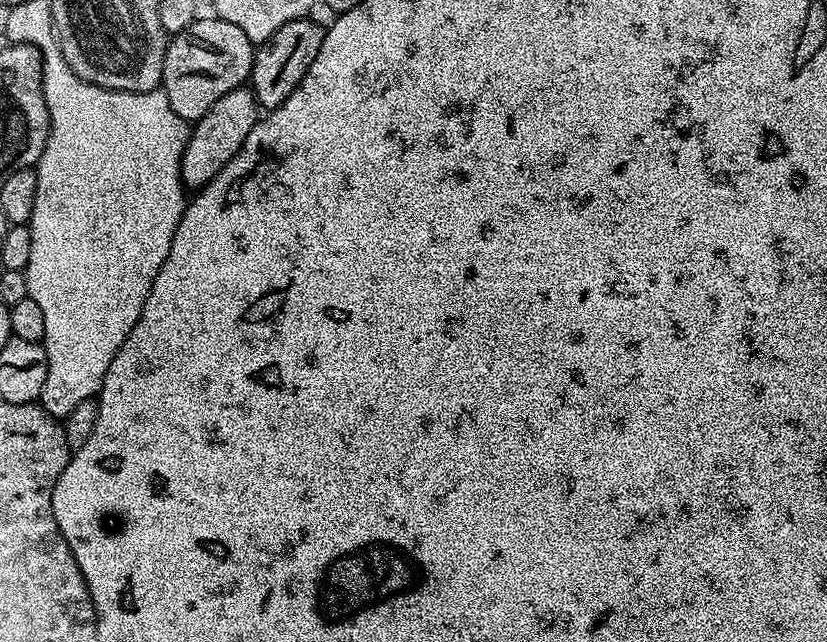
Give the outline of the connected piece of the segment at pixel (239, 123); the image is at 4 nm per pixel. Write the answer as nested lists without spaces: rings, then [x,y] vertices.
[[[241,86],[230,90],[230,94],[222,94],[222,98],[218,98],[218,102],[210,106],[202,119],[195,121],[188,133],[180,163],[180,177],[185,189],[199,190],[206,187],[224,169],[226,162],[230,162],[230,158],[234,158],[234,154],[242,150],[242,142],[246,142],[246,137],[250,135],[250,130],[254,130],[261,115],[262,109],[257,104],[251,87]]]

